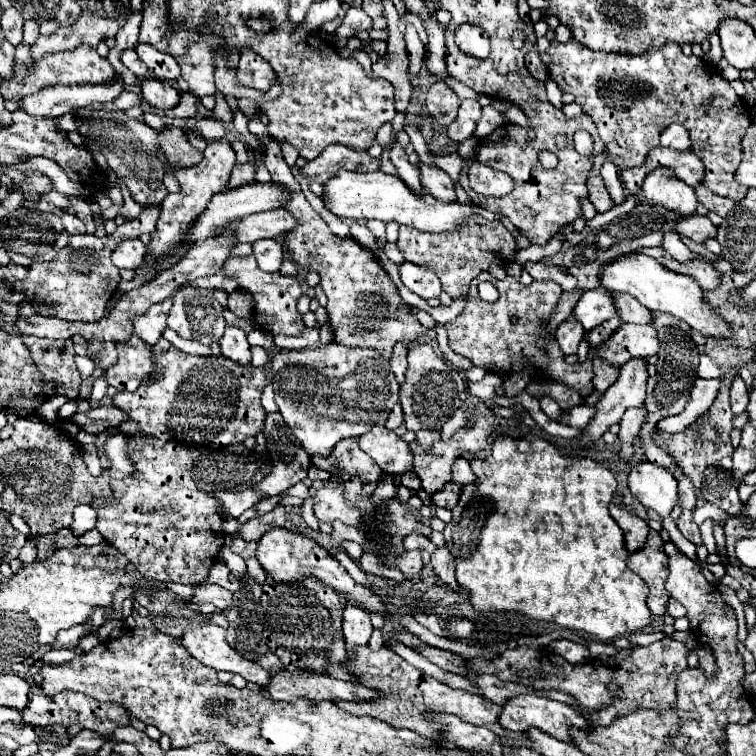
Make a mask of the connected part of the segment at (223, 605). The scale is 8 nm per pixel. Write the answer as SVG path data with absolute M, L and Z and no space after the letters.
M198 585L194 589L194 603L204 603L210 601L218 611L224 611L232 605L232 591L226 591L220 585Z

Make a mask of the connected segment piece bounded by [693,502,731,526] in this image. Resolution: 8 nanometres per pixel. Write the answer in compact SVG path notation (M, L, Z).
M708 502L696 507L693 512L694 522L698 526L700 526L706 519L712 519L717 522L725 523L729 518L731 518L731 516L728 515L728 513Z

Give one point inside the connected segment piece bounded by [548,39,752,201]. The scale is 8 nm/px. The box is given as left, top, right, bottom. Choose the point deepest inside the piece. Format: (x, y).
(632, 100)

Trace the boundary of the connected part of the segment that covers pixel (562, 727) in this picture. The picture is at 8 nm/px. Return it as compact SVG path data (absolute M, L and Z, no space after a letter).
M520 695L520 697L510 699L504 705L504 711L500 715L500 725L504 729L518 731L518 733L526 733L526 729L540 729L540 731L548 733L550 737L556 737L556 739L566 741L566 743L572 743L570 727L590 729L588 727L588 721L574 707L570 707L566 703L558 703L558 701L546 699L546 697L536 697L536 695Z

